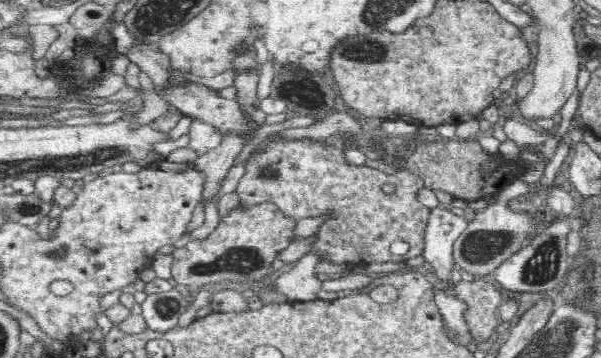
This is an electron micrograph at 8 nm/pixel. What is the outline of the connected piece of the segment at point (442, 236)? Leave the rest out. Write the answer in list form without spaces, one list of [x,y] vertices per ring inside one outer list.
[[[447,206],[430,210],[430,219],[425,233],[423,257],[427,269],[436,274],[439,281],[449,278],[453,264],[452,243],[467,225],[466,218],[453,213]]]

